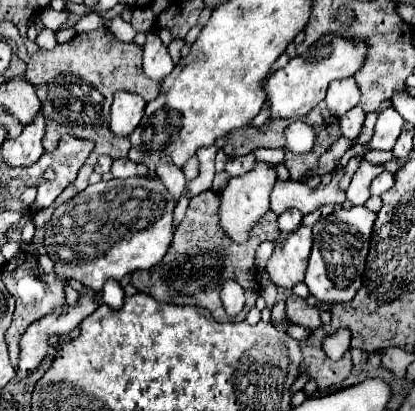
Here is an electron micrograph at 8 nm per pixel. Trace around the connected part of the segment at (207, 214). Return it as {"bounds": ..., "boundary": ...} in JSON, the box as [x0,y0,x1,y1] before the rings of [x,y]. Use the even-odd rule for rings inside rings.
{"bounds":[131,191,281,323],"boundary":[[[203,191],[201,195],[193,197],[187,209],[187,217],[183,223],[175,229],[175,243],[169,245],[165,257],[151,269],[139,269],[131,273],[131,285],[155,297],[157,301],[163,303],[175,303],[175,305],[199,305],[207,307],[215,321],[219,323],[239,323],[245,319],[247,311],[255,305],[259,297],[259,283],[255,277],[255,249],[263,241],[275,241],[281,233],[277,229],[277,215],[267,211],[259,225],[255,225],[255,233],[251,235],[251,241],[245,245],[235,245],[221,229],[219,229],[219,219],[217,219],[217,205],[219,205],[219,195],[213,191]],[[227,279],[237,279],[239,285],[247,291],[247,305],[237,317],[229,317],[223,309],[223,303],[219,299],[221,283]]]}

